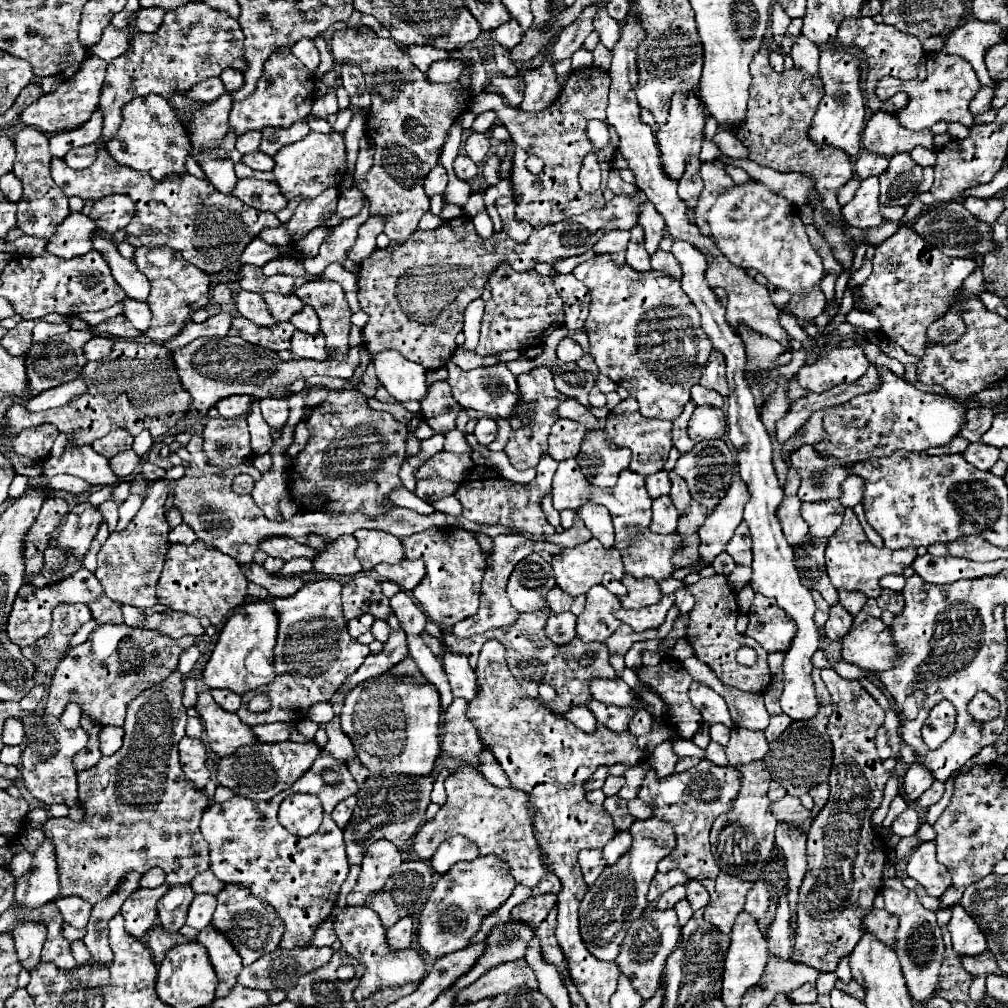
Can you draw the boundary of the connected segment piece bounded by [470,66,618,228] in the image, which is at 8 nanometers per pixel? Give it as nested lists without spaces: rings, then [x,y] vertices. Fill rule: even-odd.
[[[592,66],[592,68],[574,70],[572,76],[568,78],[568,82],[564,84],[558,100],[542,112],[522,112],[518,108],[512,110],[508,104],[504,104],[502,96],[494,94],[494,92],[482,92],[482,94],[472,98],[470,110],[474,114],[494,110],[498,120],[508,128],[508,132],[512,136],[514,164],[512,164],[512,172],[510,172],[510,182],[512,182],[512,190],[514,190],[512,196],[516,202],[514,216],[518,220],[526,220],[534,228],[542,228],[546,224],[556,224],[556,222],[562,222],[570,216],[584,214],[590,208],[602,208],[606,204],[602,198],[602,192],[606,188],[606,178],[608,178],[608,172],[612,168],[612,156],[618,148],[618,134],[614,132],[612,126],[608,126],[610,142],[606,148],[598,150],[598,148],[590,146],[590,140],[586,136],[586,126],[594,118],[606,120],[608,90],[610,90],[608,72]],[[588,152],[594,152],[598,156],[600,166],[602,166],[602,188],[594,194],[582,192],[580,182],[578,182],[580,164]],[[528,156],[538,156],[544,160],[544,170],[540,174],[534,176],[526,170],[524,160]],[[534,182],[540,182],[540,188],[536,188]]]

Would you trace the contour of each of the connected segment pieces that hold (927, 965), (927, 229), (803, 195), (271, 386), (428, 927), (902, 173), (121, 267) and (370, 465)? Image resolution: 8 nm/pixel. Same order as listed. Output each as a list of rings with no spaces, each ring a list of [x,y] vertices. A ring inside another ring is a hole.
[[[900,878],[884,880],[882,896],[886,900],[886,910],[900,918],[896,952],[898,952],[898,958],[900,958],[900,964],[902,964],[902,972],[904,972],[910,996],[916,1002],[926,1002],[936,990],[938,972],[940,972],[942,954],[944,954],[944,942],[942,942],[942,932],[940,932],[940,928],[936,924],[936,914],[926,910],[918,902],[916,892],[904,888]]]
[[[946,202],[946,204],[938,204],[938,210],[930,208],[928,212],[924,212],[914,224],[912,230],[922,236],[926,242],[930,242],[932,246],[936,246],[940,252],[944,252],[946,256],[958,256],[958,258],[972,258],[974,254],[988,254],[994,248],[992,242],[992,226],[990,224],[982,224],[978,222],[972,214],[968,214],[968,210],[960,204],[960,202]]]
[[[742,160],[742,162],[738,162],[738,166],[742,166],[752,178],[762,180],[768,188],[786,196],[786,200],[790,204],[804,206],[808,202],[808,194],[812,190],[812,180],[810,178],[806,178],[802,174],[796,174],[796,172],[782,174],[782,172],[776,172],[768,166],[752,162],[752,160]]]
[[[230,336],[196,338],[188,346],[172,352],[178,378],[182,386],[192,394],[196,410],[202,414],[206,414],[208,408],[216,404],[216,400],[222,400],[224,396],[232,396],[232,394],[246,394],[254,398],[266,398],[266,396],[288,398],[288,386],[292,382],[296,382],[298,378],[310,378],[314,374],[352,378],[354,370],[358,368],[358,358],[360,358],[360,346],[350,348],[350,354],[346,356],[344,362],[332,358],[324,362],[316,362],[316,360],[282,362],[276,352]]]
[[[480,856],[472,862],[454,864],[430,892],[424,910],[418,916],[418,944],[432,956],[442,958],[456,950],[470,946],[472,938],[480,930],[482,920],[496,912],[516,888],[514,878],[508,874],[508,866],[496,856]]]
[[[902,152],[890,158],[890,168],[880,176],[880,204],[882,206],[910,206],[916,188],[922,180],[922,168]]]
[[[94,234],[94,250],[100,252],[106,260],[106,264],[112,270],[114,280],[122,286],[122,290],[126,292],[128,298],[146,302],[148,292],[150,292],[150,282],[146,280],[146,276],[136,268],[136,264],[132,260],[126,260],[118,254],[116,244],[110,242],[108,238],[102,238],[98,234]]]
[[[332,390],[326,404],[312,410],[312,416],[306,422],[310,440],[298,454],[296,464],[292,466],[292,482],[288,482],[290,496],[300,506],[300,510],[326,514],[364,512],[368,516],[386,512],[386,508],[382,508],[380,504],[384,504],[390,490],[398,486],[398,470],[406,458],[408,428],[394,420],[388,412],[370,410],[366,400],[368,398],[362,392]]]

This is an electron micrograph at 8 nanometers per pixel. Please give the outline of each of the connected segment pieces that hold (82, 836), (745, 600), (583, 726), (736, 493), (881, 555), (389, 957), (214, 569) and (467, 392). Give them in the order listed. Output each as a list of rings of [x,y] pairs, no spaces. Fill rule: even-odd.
[[[172,672],[164,682],[144,690],[126,708],[124,722],[124,746],[114,756],[102,756],[98,764],[90,770],[78,772],[78,792],[80,806],[86,812],[84,822],[72,822],[62,818],[46,820],[44,834],[52,838],[58,856],[60,874],[60,896],[78,894],[80,898],[96,904],[112,894],[116,884],[128,872],[140,872],[160,866],[166,872],[166,882],[170,886],[190,884],[192,878],[210,866],[210,846],[200,834],[200,820],[204,808],[210,806],[204,788],[194,788],[180,768],[178,762],[178,742],[184,736],[186,708],[182,706],[182,674]]]
[[[750,586],[742,588],[740,592],[736,592],[736,596],[738,596],[738,608],[740,608],[740,612],[742,612],[742,614],[746,614],[746,612],[748,612],[750,602],[752,602],[752,598],[754,598],[754,594],[756,594],[756,592],[754,592]]]
[[[574,706],[564,716],[584,732],[594,732],[594,728],[596,728],[596,718],[586,706]]]
[[[734,474],[726,496],[708,514],[706,522],[700,528],[702,560],[714,560],[720,552],[724,552],[726,544],[734,536],[736,526],[742,522],[742,510],[744,510],[746,500],[750,500],[748,488],[744,480],[738,474]]]
[[[848,508],[844,512],[842,526],[830,536],[828,548],[826,548],[826,570],[836,590],[860,590],[868,598],[880,596],[880,578],[888,572],[902,574],[906,566],[910,566],[916,560],[916,548],[902,548],[902,550],[888,550],[888,548],[876,548],[868,542],[856,514]]]
[[[354,906],[354,908],[344,908],[336,920],[334,920],[334,930],[344,946],[344,950],[360,960],[366,966],[366,974],[360,978],[360,986],[354,990],[354,1000],[366,1000],[370,998],[374,992],[384,990],[384,988],[394,988],[394,986],[404,986],[408,982],[422,982],[424,972],[426,972],[426,964],[420,958],[420,954],[412,948],[408,950],[400,950],[394,952],[388,942],[386,942],[386,930],[378,920],[378,914],[372,912],[372,908],[368,906]]]
[[[196,540],[190,546],[168,546],[164,570],[156,586],[156,598],[160,604],[172,610],[180,610],[196,618],[208,616],[212,624],[220,624],[234,608],[244,604],[246,586],[248,580],[244,578],[242,568],[234,558],[218,552],[216,548],[208,548],[206,544]]]
[[[448,362],[448,384],[452,388],[454,400],[460,404],[460,408],[472,408],[486,416],[502,416],[508,418],[518,404],[518,384],[514,374],[508,370],[506,364],[494,364],[490,368],[474,368],[470,372],[460,370],[456,364]]]

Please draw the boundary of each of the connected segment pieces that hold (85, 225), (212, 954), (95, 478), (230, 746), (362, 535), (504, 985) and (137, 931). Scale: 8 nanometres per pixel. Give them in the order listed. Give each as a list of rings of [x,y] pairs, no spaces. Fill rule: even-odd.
[[[72,212],[58,226],[58,232],[48,240],[46,250],[60,258],[82,256],[92,250],[90,236],[96,232],[96,222],[82,212]]]
[[[212,924],[206,930],[202,930],[196,940],[208,950],[208,958],[216,970],[218,976],[216,998],[226,996],[236,984],[238,972],[242,970],[242,960],[238,952],[230,944],[230,940],[226,940],[226,936],[222,936],[222,932],[218,932]]]
[[[66,446],[60,458],[50,458],[44,462],[44,474],[72,474],[94,486],[116,486],[120,482],[114,476],[108,460],[94,452],[90,446]]]
[[[208,690],[198,694],[198,702],[194,708],[204,722],[206,740],[218,756],[228,756],[236,752],[236,748],[256,742],[256,738],[252,736],[252,728],[242,724],[242,720],[238,720],[238,714],[230,714],[218,708]]]
[[[356,530],[354,538],[358,540],[356,556],[364,570],[372,570],[378,564],[398,564],[404,560],[404,550],[400,538],[380,532],[380,530]]]
[[[526,960],[504,962],[494,970],[486,972],[486,976],[480,976],[474,984],[470,984],[470,988],[458,992],[458,1000],[454,1000],[454,1004],[472,1004],[474,1000],[494,998],[502,992],[508,992],[514,986],[524,986],[524,984],[530,988],[538,986],[538,980],[532,968],[526,964]]]
[[[162,884],[154,890],[138,888],[122,904],[122,916],[126,920],[126,932],[134,938],[144,938],[150,928],[156,926],[156,904],[168,890],[168,884]]]

